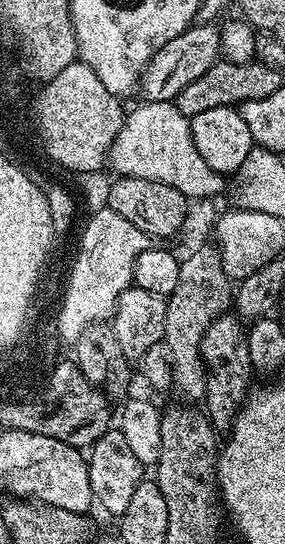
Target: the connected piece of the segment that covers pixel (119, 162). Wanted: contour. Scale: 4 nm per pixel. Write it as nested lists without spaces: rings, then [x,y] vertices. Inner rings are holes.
[[[141,102],[141,107],[129,110],[124,117],[124,124],[114,139],[114,145],[108,151],[108,163],[120,177],[138,177],[142,181],[158,181],[178,189],[189,201],[212,199],[224,191],[225,176],[219,175],[198,153],[194,145],[192,124],[189,116],[183,115],[176,108],[175,102]]]

